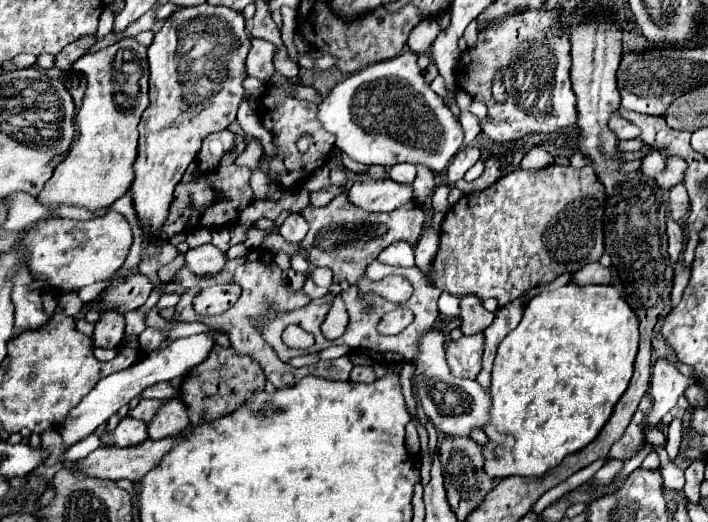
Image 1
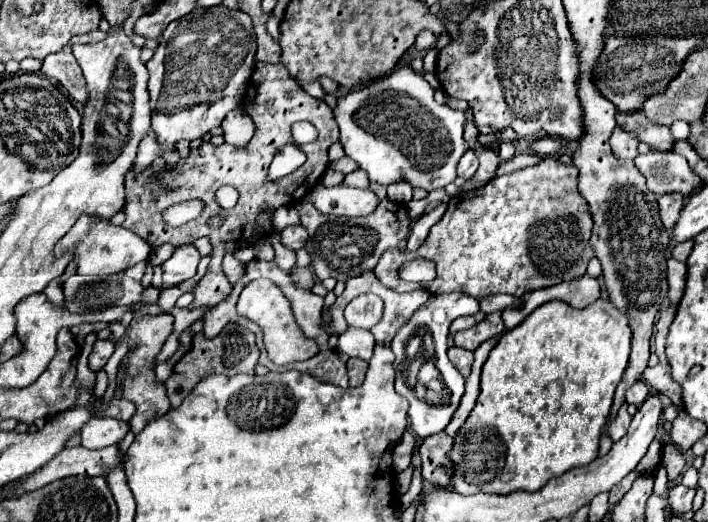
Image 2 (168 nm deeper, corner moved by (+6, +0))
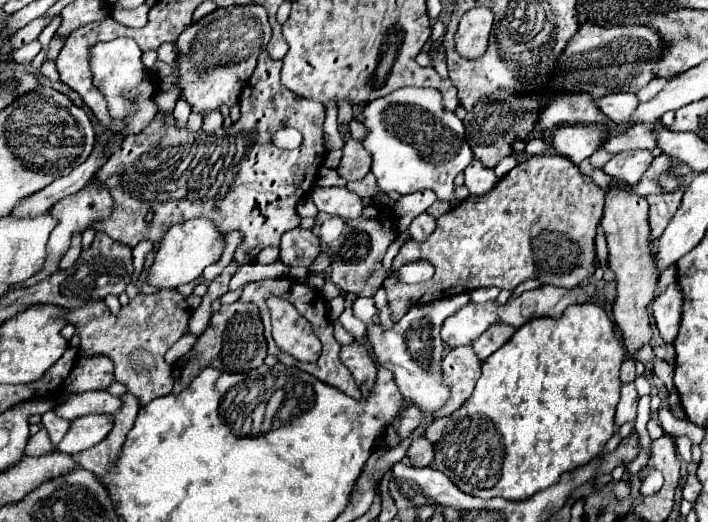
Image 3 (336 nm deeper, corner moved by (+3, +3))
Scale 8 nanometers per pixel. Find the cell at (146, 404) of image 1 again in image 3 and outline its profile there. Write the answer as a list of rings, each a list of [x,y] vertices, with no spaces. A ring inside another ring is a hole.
[[[83,392],[73,394],[67,402],[59,404],[55,412],[65,420],[75,420],[85,414],[115,414],[123,406],[123,400],[119,396],[111,396],[109,392]]]

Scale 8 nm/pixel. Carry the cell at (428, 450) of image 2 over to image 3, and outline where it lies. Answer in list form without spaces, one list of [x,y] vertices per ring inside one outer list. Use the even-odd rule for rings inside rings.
[[[425,436],[423,438],[417,438],[415,442],[411,442],[409,450],[409,460],[415,468],[425,468],[425,466],[431,466],[433,458],[435,458],[435,452],[433,452],[433,442],[429,442]]]

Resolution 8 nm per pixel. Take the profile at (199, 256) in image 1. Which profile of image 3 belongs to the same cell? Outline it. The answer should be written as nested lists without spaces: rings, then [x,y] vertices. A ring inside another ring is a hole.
[[[195,218],[195,220],[187,220],[183,224],[173,226],[167,232],[167,238],[163,238],[163,242],[155,254],[155,262],[149,270],[147,282],[151,286],[159,286],[159,288],[175,288],[179,284],[187,284],[187,282],[195,280],[203,272],[205,266],[219,260],[219,254],[223,250],[221,236],[223,234],[207,218]]]

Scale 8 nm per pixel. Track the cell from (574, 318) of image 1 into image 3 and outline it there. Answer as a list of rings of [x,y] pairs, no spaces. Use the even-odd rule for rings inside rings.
[[[573,304],[559,318],[545,316],[545,318],[535,318],[529,324],[523,324],[511,336],[511,340],[507,344],[503,344],[497,352],[493,352],[485,360],[483,374],[477,380],[477,386],[475,386],[473,394],[469,396],[469,402],[451,416],[451,422],[447,424],[443,438],[435,444],[435,468],[443,470],[443,474],[447,474],[463,492],[467,492],[471,496],[479,496],[479,498],[503,496],[507,500],[523,500],[539,490],[553,486],[563,472],[573,470],[575,466],[587,464],[591,458],[599,456],[603,452],[607,440],[615,434],[613,418],[615,418],[615,406],[619,402],[619,388],[621,388],[619,368],[621,368],[623,360],[625,360],[625,348],[623,348],[621,338],[615,332],[615,324],[609,320],[607,312],[603,308],[599,308],[597,304]]]

